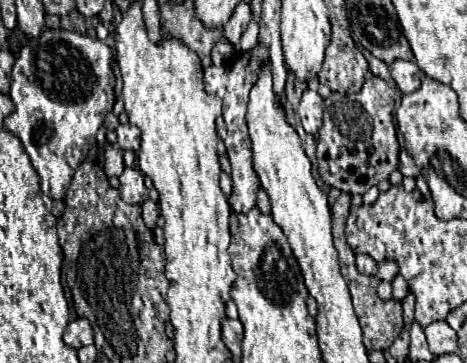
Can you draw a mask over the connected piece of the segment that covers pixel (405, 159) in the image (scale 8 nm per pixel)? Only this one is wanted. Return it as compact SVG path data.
M401 152L401 156L399 156L399 172L403 176L411 176L411 178L417 178L421 174L421 170L415 166L413 158L407 152Z

